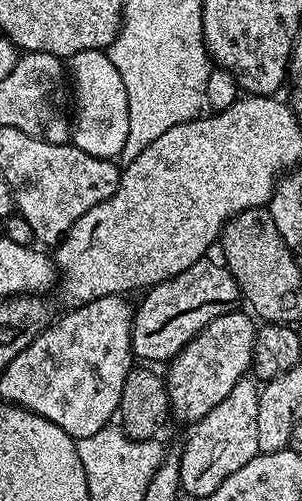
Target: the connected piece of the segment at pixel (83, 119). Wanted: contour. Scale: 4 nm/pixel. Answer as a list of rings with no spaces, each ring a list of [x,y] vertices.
[[[86,49],[82,53],[74,53],[72,58],[67,60],[66,67],[70,72],[71,86],[74,88],[71,142],[78,149],[94,157],[115,160],[122,153],[122,145],[126,145],[126,133],[130,133],[130,109],[126,97],[126,85],[122,85],[122,76],[119,75],[118,69],[114,69],[114,61],[110,61],[107,50]]]

